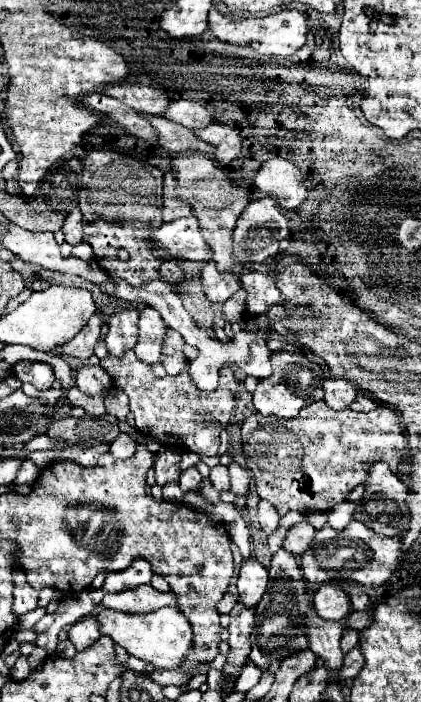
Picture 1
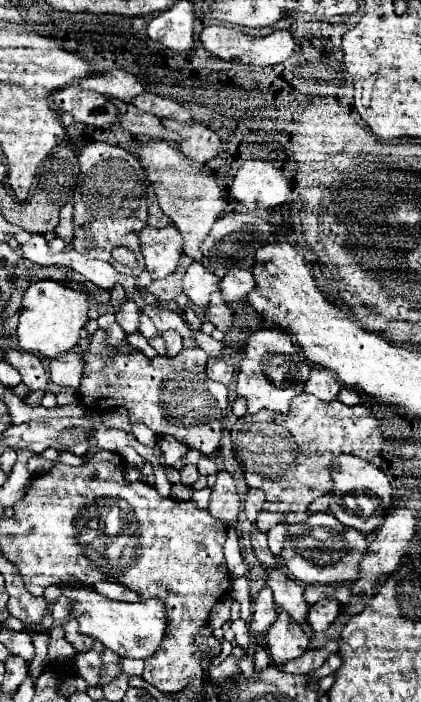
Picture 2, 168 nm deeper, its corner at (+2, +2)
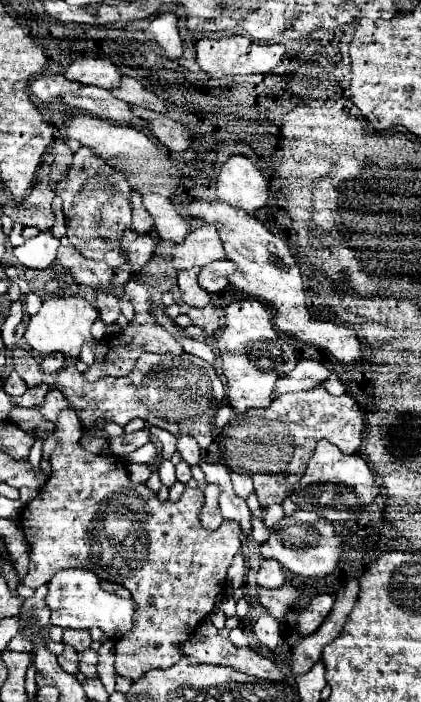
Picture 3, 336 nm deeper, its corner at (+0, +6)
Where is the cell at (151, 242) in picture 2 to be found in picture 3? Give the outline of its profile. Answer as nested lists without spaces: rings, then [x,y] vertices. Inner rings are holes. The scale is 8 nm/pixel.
[[[125,231],[123,233],[123,243],[121,243],[121,251],[127,257],[129,265],[131,265],[131,273],[141,271],[147,261],[153,257],[155,253],[155,239],[151,239],[149,235],[137,235],[133,231]]]

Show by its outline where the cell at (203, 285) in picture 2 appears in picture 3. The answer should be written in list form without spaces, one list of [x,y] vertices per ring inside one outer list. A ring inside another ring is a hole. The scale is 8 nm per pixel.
[[[199,267],[193,269],[185,269],[177,275],[179,281],[179,291],[181,291],[181,299],[189,305],[189,307],[205,307],[211,301],[211,295],[199,287],[197,283],[197,273]]]

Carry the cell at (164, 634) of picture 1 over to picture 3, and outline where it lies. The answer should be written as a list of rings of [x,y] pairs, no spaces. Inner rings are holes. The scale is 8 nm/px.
[[[63,569],[53,575],[47,583],[47,605],[51,609],[51,625],[61,629],[91,629],[93,625],[111,635],[111,639],[119,639],[127,635],[133,627],[135,603],[133,599],[121,599],[113,593],[105,593],[99,587],[99,579],[93,571],[83,569]]]

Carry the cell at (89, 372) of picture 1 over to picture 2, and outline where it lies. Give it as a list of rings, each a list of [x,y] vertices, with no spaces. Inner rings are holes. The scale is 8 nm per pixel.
[[[69,351],[65,355],[59,355],[50,363],[50,380],[55,385],[78,390],[81,383],[81,371],[83,371],[83,359],[75,351]]]

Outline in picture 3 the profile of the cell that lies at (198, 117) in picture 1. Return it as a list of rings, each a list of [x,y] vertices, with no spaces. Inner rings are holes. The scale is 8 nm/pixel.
[[[123,77],[119,87],[111,89],[111,93],[119,99],[123,99],[125,103],[129,105],[139,105],[139,107],[145,107],[145,109],[151,109],[151,111],[157,111],[157,113],[167,113],[167,107],[165,103],[153,95],[151,91],[147,91],[137,79],[133,77]]]

